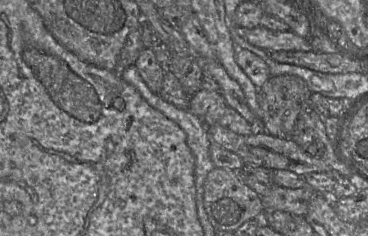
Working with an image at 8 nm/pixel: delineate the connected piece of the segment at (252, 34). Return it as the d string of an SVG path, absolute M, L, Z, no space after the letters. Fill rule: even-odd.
M263 26L243 30L244 38L253 46L266 51L311 51L309 39L291 30L273 31Z

